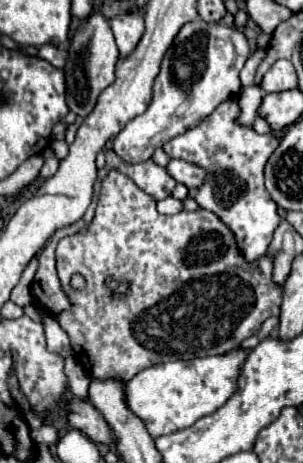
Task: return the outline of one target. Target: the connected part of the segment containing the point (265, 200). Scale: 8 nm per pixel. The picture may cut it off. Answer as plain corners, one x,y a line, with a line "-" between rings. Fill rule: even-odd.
232,96
196,128
166,142
164,150
172,158
194,162
208,172
206,184
198,188
196,202
200,204
200,208
214,212
232,230
244,260
256,262
266,254
272,232
280,224
280,216
276,212
278,206
264,188
264,166
270,154
278,148
278,140
270,134
260,136
252,128
242,128
234,124
236,116
238,104
236,96

